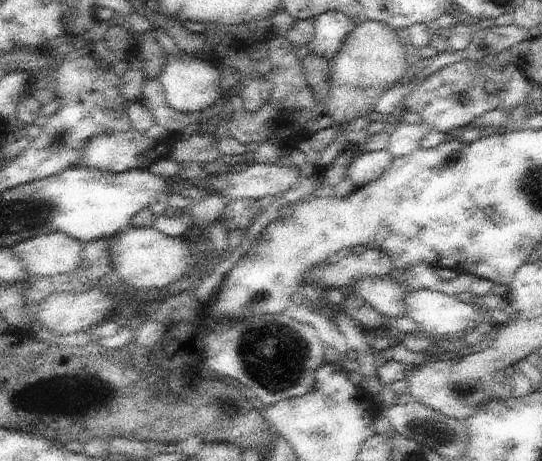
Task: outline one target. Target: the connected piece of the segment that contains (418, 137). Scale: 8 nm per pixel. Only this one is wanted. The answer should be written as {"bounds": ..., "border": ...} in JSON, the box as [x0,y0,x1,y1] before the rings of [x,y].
{"bounds":[389,122,430,158],"border":[[[401,122],[390,136],[389,153],[396,158],[401,157],[422,147],[425,135],[430,128],[422,123],[420,125]]]}

